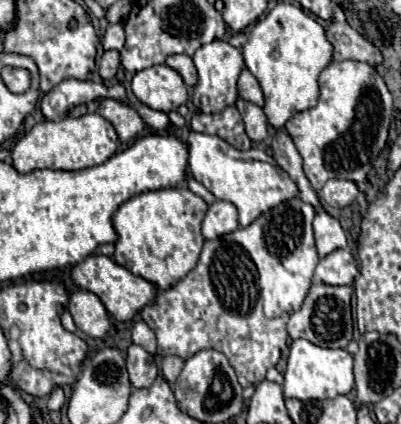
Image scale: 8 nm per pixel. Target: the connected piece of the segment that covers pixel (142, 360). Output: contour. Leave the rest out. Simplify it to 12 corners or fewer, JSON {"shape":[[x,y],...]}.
{"shape":[[138,345],[128,347],[126,367],[136,389],[158,377],[154,357]]}

